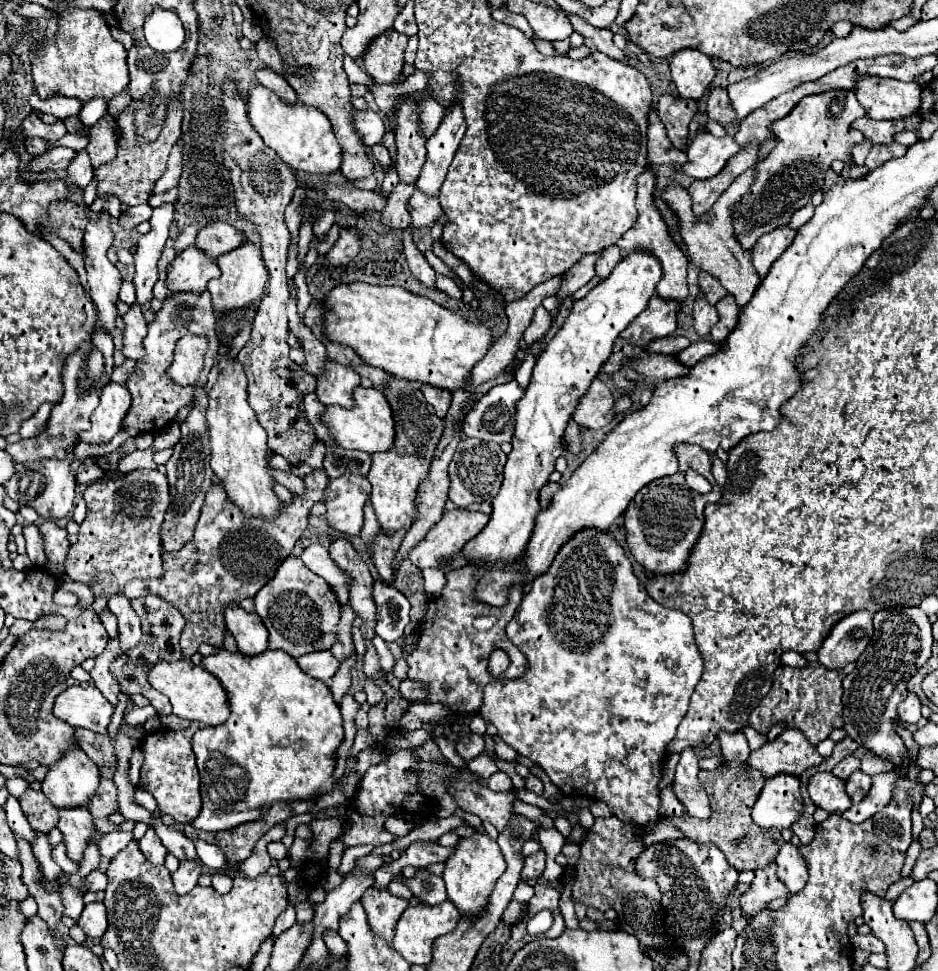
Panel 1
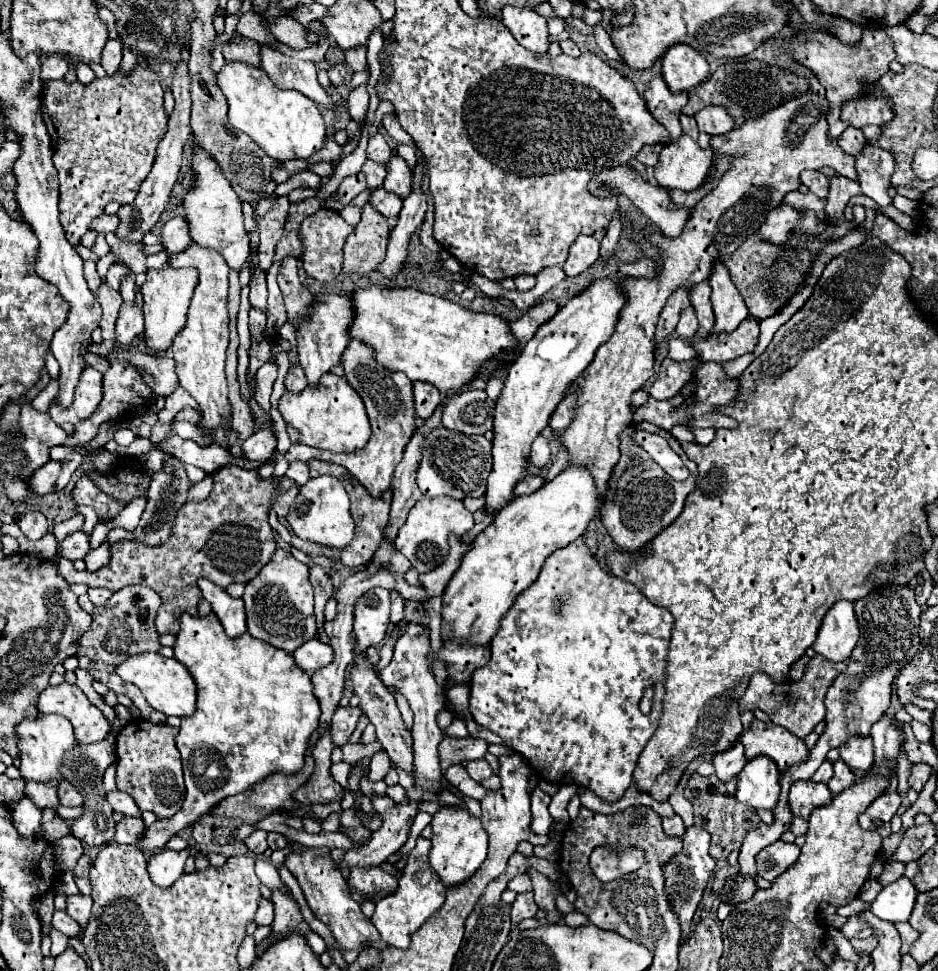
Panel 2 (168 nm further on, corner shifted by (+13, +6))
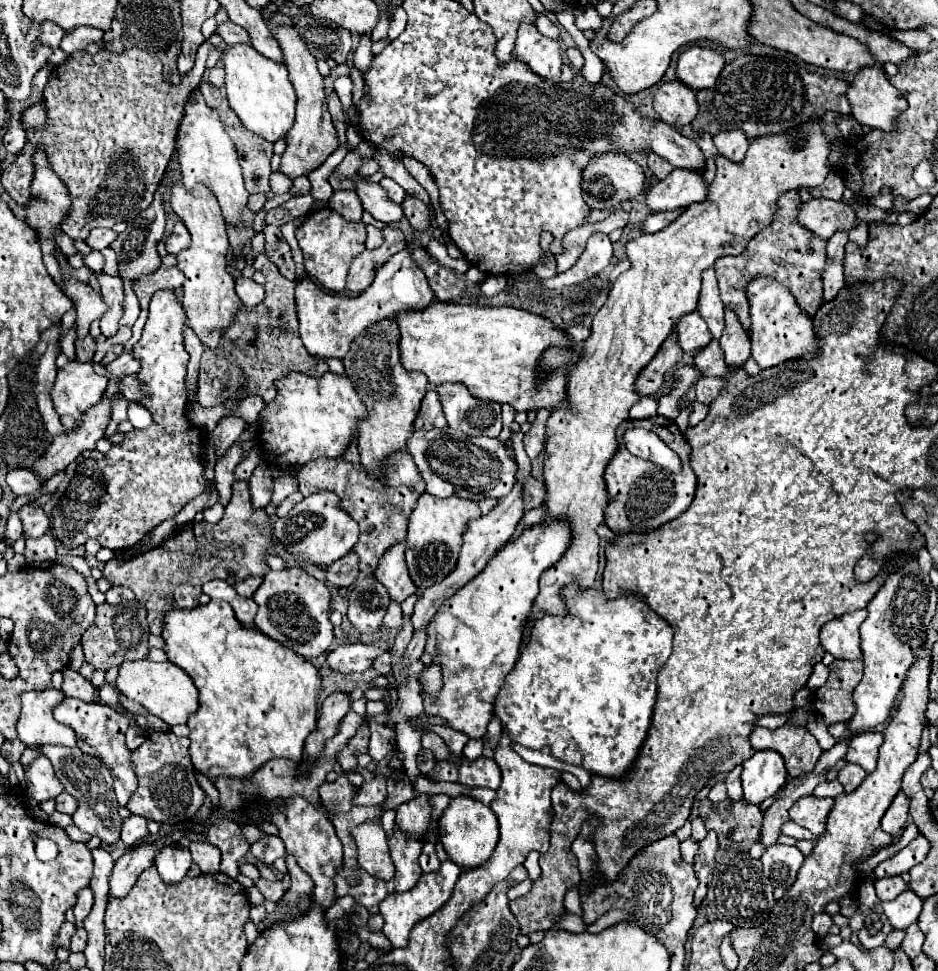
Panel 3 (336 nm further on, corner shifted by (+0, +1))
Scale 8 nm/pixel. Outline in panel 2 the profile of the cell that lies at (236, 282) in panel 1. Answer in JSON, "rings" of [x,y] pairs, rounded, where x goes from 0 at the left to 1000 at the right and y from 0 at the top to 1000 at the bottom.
{"rings":[[[208,152],[208,163],[206,163],[206,175],[210,179],[210,192],[199,198],[197,202],[197,225],[204,231],[204,243],[214,255],[223,255],[233,260],[242,274],[251,280],[257,280],[259,272],[265,266],[265,243],[259,235],[259,218],[257,218],[257,206],[248,198],[244,185],[233,177],[231,169],[216,157],[214,152]]]}

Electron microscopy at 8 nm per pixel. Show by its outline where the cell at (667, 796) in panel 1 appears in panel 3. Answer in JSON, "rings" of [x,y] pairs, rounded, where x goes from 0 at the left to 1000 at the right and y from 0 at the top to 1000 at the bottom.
{"rings":[[[731,864],[725,868],[725,881],[729,883],[731,889],[738,889],[740,887],[740,881],[744,876],[744,868],[740,864]]]}

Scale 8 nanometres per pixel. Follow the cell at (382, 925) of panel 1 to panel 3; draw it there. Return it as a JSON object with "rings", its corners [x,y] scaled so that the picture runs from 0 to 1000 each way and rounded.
{"rings":[[[388,846],[373,856],[382,874],[382,891],[397,903],[416,907],[420,903],[420,891],[414,878],[414,862],[405,846]]]}

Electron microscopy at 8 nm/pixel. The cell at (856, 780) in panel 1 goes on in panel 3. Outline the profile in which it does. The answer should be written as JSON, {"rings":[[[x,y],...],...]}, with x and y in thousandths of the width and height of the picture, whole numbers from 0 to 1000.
{"rings":[[[902,786],[896,794],[893,794],[893,804],[898,806],[898,811],[900,811],[900,815],[904,815],[904,817],[908,817],[917,806],[919,806],[919,802],[923,800],[923,794],[917,790],[917,788],[910,788],[910,786]]]}

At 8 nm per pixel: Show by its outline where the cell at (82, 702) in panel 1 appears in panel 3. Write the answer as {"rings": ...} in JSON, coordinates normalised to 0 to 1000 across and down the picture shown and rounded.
{"rings":[[[70,718],[66,722],[66,726],[58,732],[58,738],[62,745],[79,751],[83,769],[92,778],[100,778],[115,788],[117,798],[119,798],[119,811],[124,817],[124,825],[128,831],[134,831],[136,821],[141,821],[141,817],[145,815],[145,798],[143,798],[143,788],[141,788],[141,775],[132,765],[132,755],[134,755],[139,743],[117,728],[109,728],[102,724],[90,724],[85,720],[77,720],[77,718]]]}

